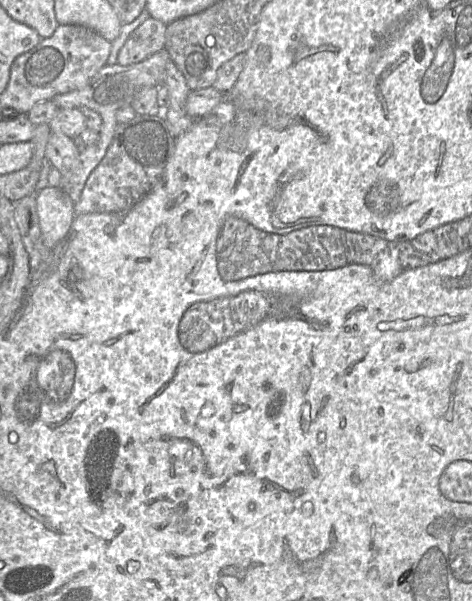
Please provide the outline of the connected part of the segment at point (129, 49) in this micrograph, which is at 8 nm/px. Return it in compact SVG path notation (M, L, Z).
M148 17L127 38L120 49L117 64L127 66L144 61L165 47L167 25Z

